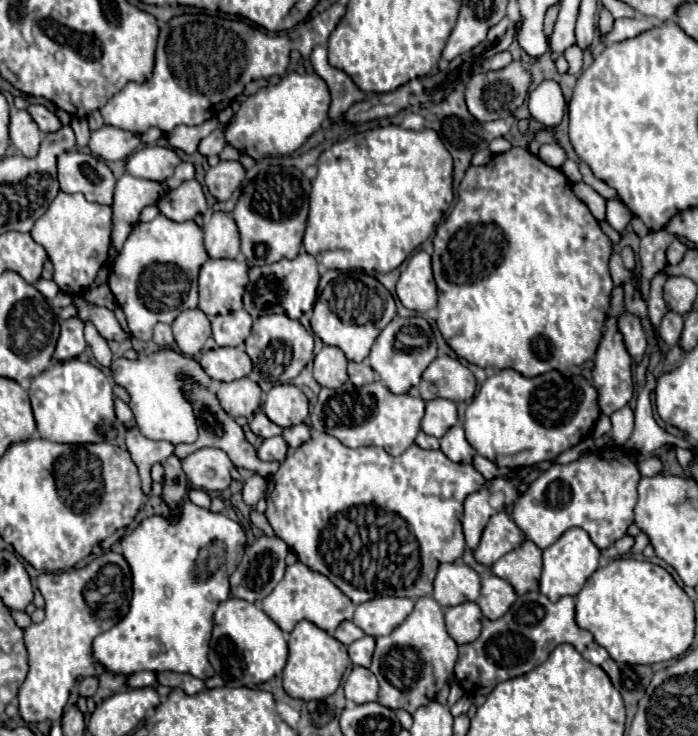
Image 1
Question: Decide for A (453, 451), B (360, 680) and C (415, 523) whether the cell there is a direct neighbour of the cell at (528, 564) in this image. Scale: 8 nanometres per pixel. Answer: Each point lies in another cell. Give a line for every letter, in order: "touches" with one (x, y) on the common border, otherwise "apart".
A: apart
B: apart
C: apart

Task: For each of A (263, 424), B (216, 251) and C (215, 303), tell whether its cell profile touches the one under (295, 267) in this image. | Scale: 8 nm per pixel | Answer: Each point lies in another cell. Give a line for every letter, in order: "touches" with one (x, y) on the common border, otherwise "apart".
A: apart
B: apart
C: touches (248, 275)

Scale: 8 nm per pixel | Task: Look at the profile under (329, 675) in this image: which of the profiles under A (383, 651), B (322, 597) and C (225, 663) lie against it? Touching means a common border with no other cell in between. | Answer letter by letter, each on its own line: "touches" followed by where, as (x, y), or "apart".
A: apart
B: touches (313, 623)
C: touches (288, 654)

